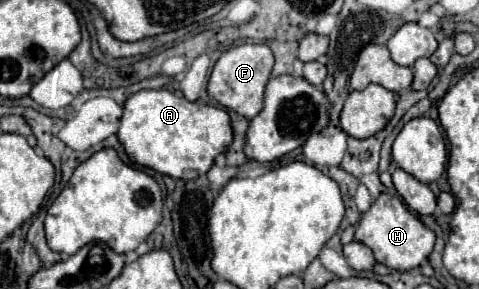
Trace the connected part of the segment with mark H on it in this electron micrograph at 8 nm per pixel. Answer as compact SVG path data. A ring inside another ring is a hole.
M382 193L370 205L370 209L362 213L360 223L356 225L354 241L370 247L378 263L396 271L410 271L432 253L436 235L428 227L424 227L424 223L416 215L412 215L398 197Z

